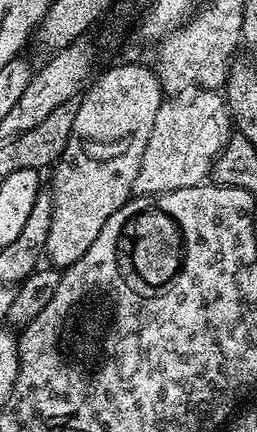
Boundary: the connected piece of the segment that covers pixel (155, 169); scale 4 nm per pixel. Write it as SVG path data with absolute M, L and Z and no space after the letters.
M193 89L166 98L159 113L155 113L155 125L151 125L151 137L147 149L143 149L139 173L135 173L133 195L152 197L184 187L202 186L210 178L213 163L230 136L229 108L216 90Z

